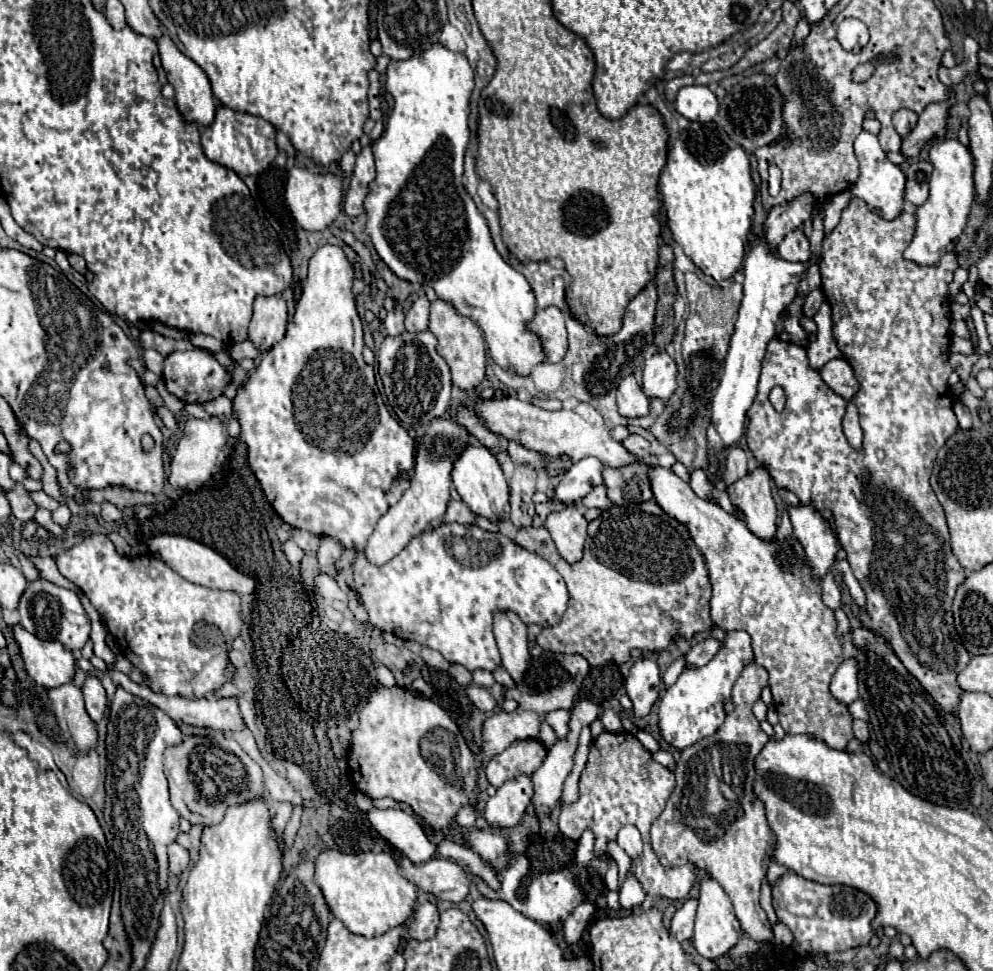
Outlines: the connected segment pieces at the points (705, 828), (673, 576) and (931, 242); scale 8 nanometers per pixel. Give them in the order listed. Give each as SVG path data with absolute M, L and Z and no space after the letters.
M750 662L744 666L740 678L734 682L732 688L732 704L734 710L726 714L724 724L712 734L710 738L704 738L696 742L694 746L680 752L680 760L676 762L676 786L662 810L662 814L652 822L652 850L658 856L662 866L682 866L686 862L694 864L696 868L708 872L730 896L736 916L742 924L742 928L750 934L754 940L772 940L772 928L766 920L764 910L760 908L758 894L760 884L766 876L768 864L772 860L772 854L776 850L776 836L770 830L766 822L766 810L762 800L754 792L754 780L756 780L756 756L762 752L766 742L770 740L768 734L762 732L756 716L752 714L754 702L760 698L762 688L768 684L768 672L758 666L756 662Z
M654 500L636 506L610 506L602 510L600 518L588 524L588 538L584 544L584 558L576 564L564 562L558 554L546 526L524 526L514 538L520 546L546 558L564 578L570 594L568 610L562 622L554 628L544 628L538 636L538 646L554 654L580 654L590 666L604 666L608 662L624 664L630 660L630 650L662 652L678 638L690 640L714 626L710 618L710 580L702 552L694 544L688 528L668 516Z
M944 138L934 142L930 148L930 162L934 166L934 172L930 176L930 196L922 206L916 208L916 232L904 252L906 260L922 266L932 266L938 262L938 256L942 252L954 250L954 244L966 226L968 210L974 202L972 154L960 140Z

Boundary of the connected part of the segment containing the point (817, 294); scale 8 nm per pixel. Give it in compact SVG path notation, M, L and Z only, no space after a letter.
M814 288L808 296L806 296L806 300L804 300L804 316L814 316L816 312L818 312L818 308L822 306L822 302L824 302L824 294L822 294L822 290L820 288Z

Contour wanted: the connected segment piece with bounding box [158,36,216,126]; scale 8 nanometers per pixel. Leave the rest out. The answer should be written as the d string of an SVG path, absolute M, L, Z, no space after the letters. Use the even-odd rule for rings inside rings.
M164 36L160 38L158 42L158 48L160 48L160 58L162 58L162 66L168 74L168 82L174 86L176 94L174 94L174 100L176 100L176 106L178 106L178 112L180 116L184 118L184 122L194 122L194 124L200 124L200 126L208 126L214 122L216 118L216 100L214 100L214 94L212 94L212 86L210 86L210 80L208 76L204 74L204 70L192 62L188 56L184 56L176 44L170 40L170 36Z

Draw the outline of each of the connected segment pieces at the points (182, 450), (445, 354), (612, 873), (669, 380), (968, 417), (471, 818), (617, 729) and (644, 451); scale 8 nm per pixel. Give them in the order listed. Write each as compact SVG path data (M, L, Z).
M218 418L212 420L186 420L184 424L184 434L176 446L176 452L170 460L170 474L168 474L168 482L174 488L186 488L190 484L204 484L212 472L214 472L214 464L216 458L220 454L220 450L228 444L228 438L224 434L224 424Z
M436 300L430 308L430 326L428 328L438 340L436 350L450 368L452 384L466 392L474 390L484 380L484 370L486 370L484 368L486 366L486 342L484 342L484 334L482 334L480 326L474 320L456 314L456 310L448 302Z
M608 860L608 868L606 868L606 876L604 876L604 884L608 890L618 890L618 864L616 860Z
M662 352L654 354L642 374L642 392L648 398L670 398L670 394L676 390L676 364L674 360Z
M956 400L953 410L958 420L958 430L969 430L972 427L972 415L968 407L960 400Z
M470 804L464 806L464 808L458 812L456 822L458 822L458 826L462 826L462 828L472 828L474 822L476 822L476 810L474 810L474 806L470 806Z
M604 710L602 712L602 724L608 732L614 732L614 734L622 734L624 728L622 728L622 722L620 722L620 716L616 710Z
M630 434L626 440L622 440L622 446L634 454L636 458L644 458L644 460L652 460L652 454L650 454L650 442L642 436L636 436L636 434Z

